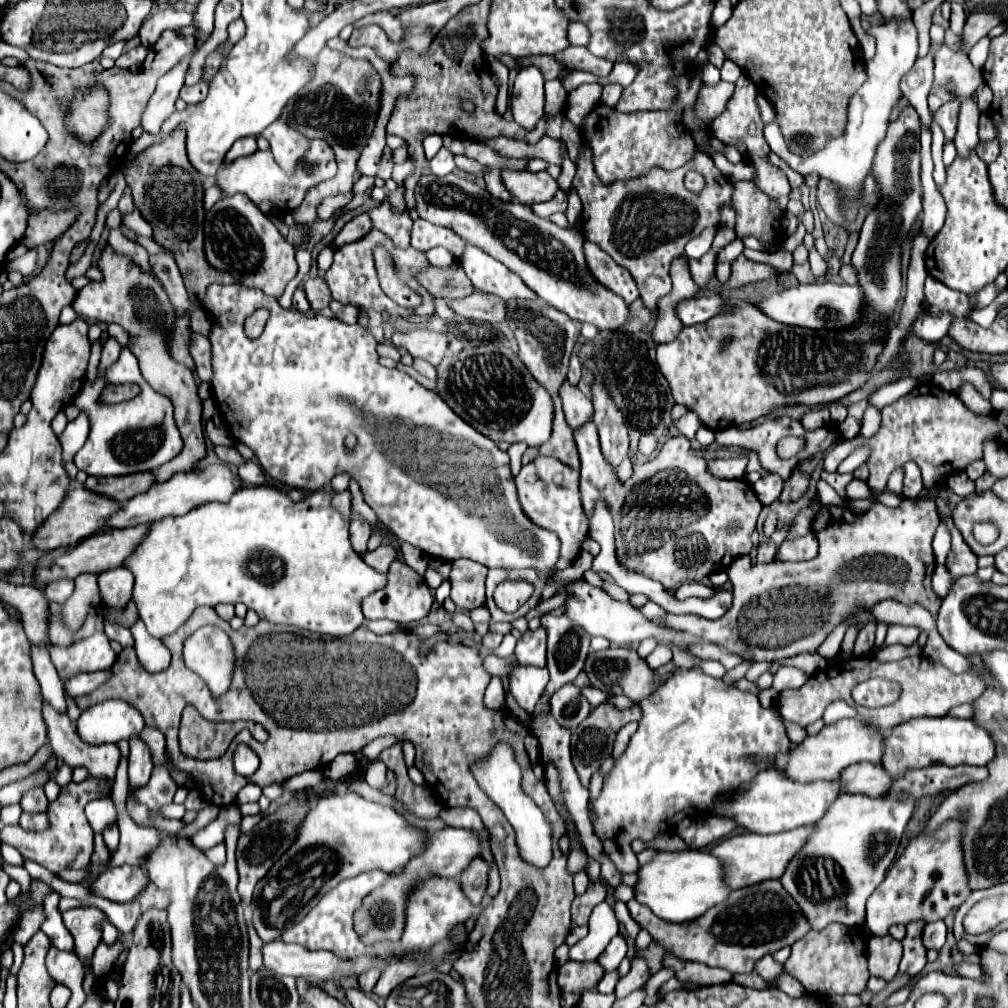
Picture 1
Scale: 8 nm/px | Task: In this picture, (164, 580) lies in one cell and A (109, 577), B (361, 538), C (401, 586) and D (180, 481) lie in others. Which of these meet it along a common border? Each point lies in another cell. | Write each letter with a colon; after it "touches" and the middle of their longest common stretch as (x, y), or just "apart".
A: touches (133, 578)
B: touches (351, 543)
C: touches (371, 594)
D: touches (197, 505)

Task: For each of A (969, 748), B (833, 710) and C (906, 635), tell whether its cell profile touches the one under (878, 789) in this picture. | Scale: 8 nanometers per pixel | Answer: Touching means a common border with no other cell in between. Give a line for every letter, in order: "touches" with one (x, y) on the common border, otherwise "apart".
A: touches (887, 771)
B: apart
C: apart

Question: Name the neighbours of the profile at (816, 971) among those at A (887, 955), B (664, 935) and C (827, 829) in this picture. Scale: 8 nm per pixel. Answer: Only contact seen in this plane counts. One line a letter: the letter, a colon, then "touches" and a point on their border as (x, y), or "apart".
A: touches (867, 956)
B: touches (802, 937)
C: touches (839, 923)

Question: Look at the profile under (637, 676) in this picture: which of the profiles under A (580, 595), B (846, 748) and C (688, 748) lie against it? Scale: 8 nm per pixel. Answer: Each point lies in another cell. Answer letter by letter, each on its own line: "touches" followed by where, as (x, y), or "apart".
A: touches (621, 646)
B: apart
C: touches (649, 694)

